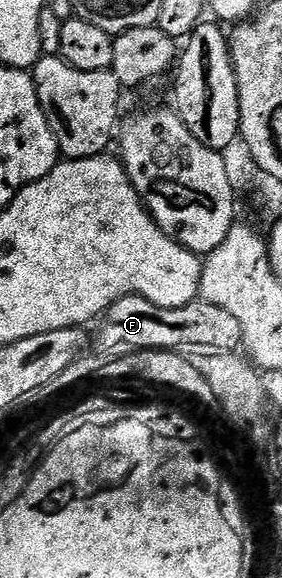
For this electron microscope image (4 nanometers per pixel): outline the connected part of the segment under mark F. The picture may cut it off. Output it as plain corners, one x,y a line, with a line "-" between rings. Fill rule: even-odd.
130,294
115,302
101,322
102,335
93,339
92,346
112,360
138,350
181,352
184,348
220,348
220,352
235,352
242,345
239,321
215,304
201,300
189,302
184,308
160,308
146,298

